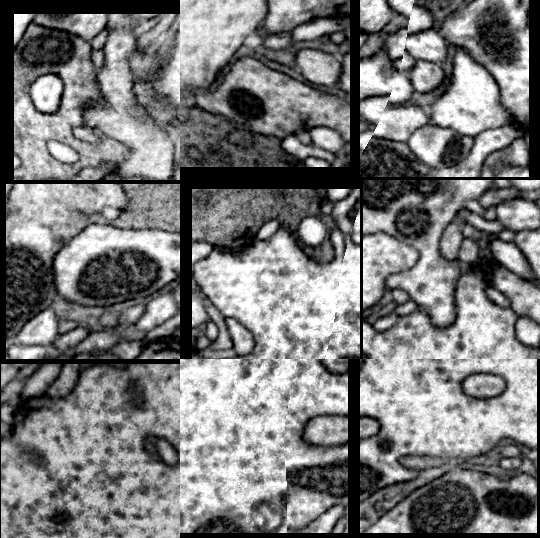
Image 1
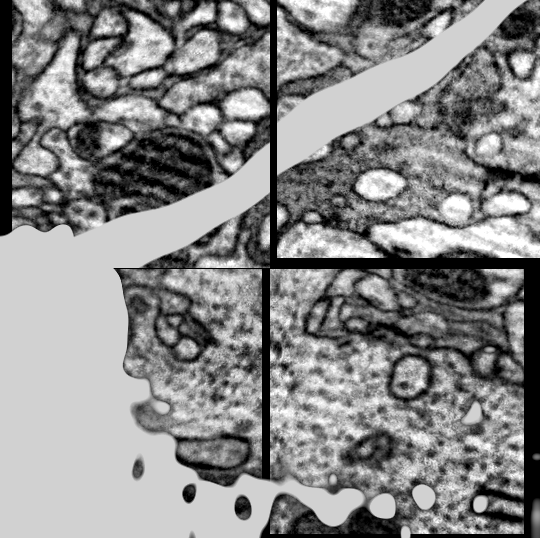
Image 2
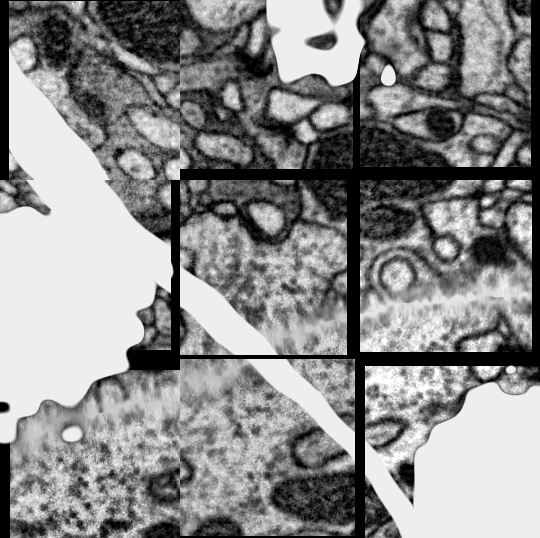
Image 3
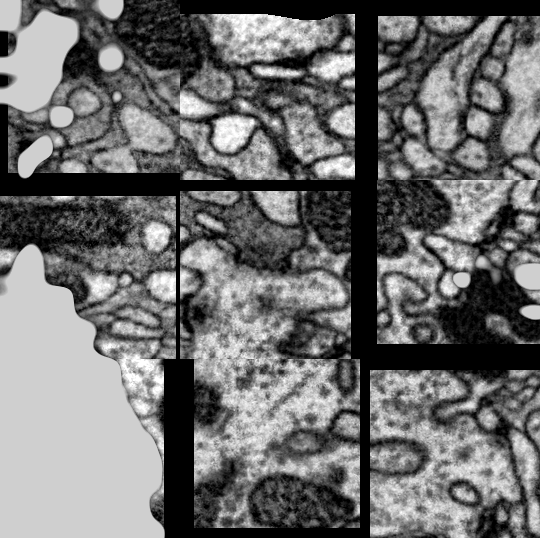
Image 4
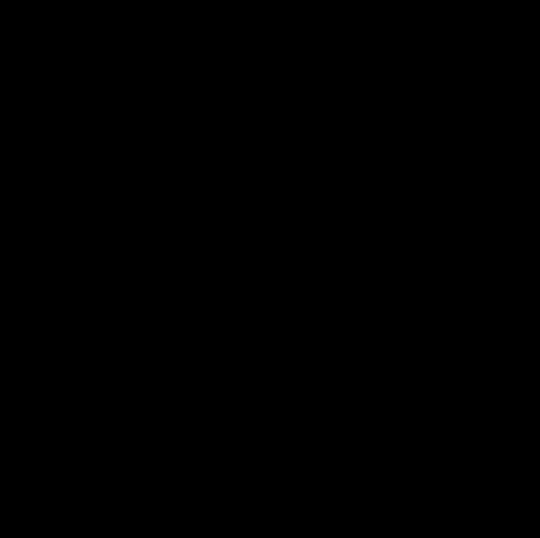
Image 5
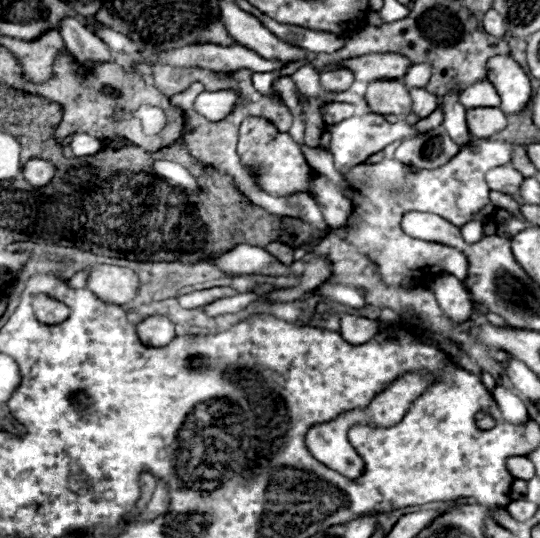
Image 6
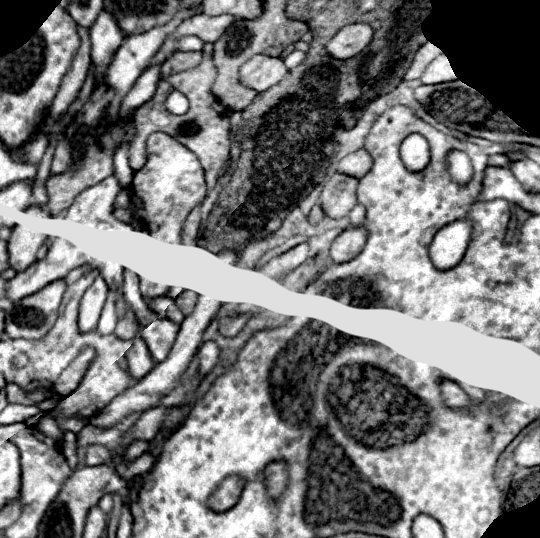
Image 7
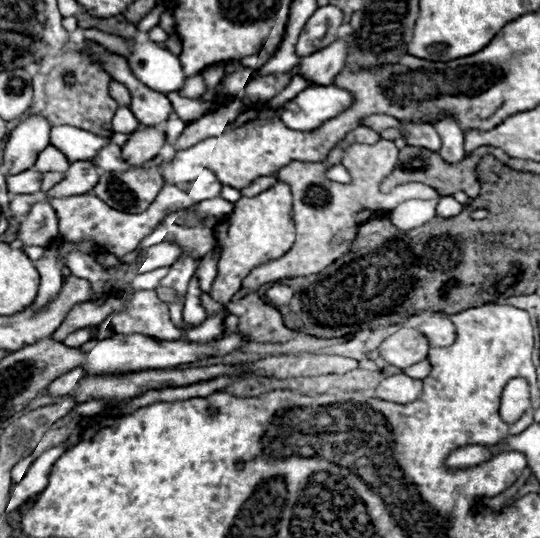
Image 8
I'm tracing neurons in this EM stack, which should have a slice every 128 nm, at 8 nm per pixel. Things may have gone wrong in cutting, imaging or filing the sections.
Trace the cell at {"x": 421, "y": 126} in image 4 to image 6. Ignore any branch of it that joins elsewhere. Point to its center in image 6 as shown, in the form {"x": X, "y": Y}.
{"x": 417, "y": 76}

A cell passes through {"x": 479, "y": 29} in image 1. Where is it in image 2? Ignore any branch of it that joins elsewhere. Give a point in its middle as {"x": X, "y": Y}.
{"x": 41, "y": 28}

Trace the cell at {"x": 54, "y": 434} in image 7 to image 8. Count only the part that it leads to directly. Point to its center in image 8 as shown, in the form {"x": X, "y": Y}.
{"x": 87, "y": 314}

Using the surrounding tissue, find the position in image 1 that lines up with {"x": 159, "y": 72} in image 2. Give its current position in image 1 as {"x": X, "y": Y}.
{"x": 374, "y": 98}

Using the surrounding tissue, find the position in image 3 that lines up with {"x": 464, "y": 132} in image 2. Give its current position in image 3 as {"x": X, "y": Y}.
{"x": 104, "y": 120}

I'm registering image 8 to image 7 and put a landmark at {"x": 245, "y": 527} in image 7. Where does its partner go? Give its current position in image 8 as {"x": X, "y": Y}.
{"x": 163, "y": 517}

